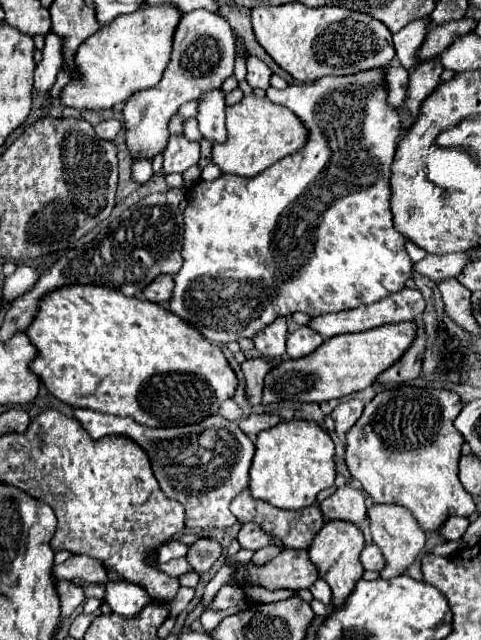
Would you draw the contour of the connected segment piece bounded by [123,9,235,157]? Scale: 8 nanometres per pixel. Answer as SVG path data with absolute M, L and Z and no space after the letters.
M195 9L191 13L185 13L177 25L171 61L163 73L163 79L153 89L137 91L125 103L123 117L129 153L145 157L155 157L157 153L161 153L169 137L167 133L169 119L177 113L177 109L183 103L199 99L199 95L205 91L219 89L221 83L233 75L233 63L235 63L235 35L227 19L207 9Z

